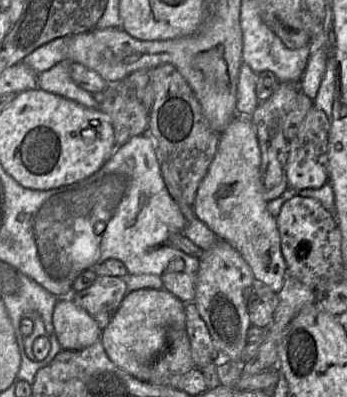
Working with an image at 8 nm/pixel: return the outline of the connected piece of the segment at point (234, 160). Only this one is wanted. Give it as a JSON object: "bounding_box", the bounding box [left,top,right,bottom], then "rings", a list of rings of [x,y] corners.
{"bounding_box":[193,115,286,292],"rings":[[[237,115],[220,136],[216,155],[201,181],[193,204],[195,216],[200,219],[218,239],[228,242],[247,262],[256,281],[260,281],[274,292],[283,287],[286,277],[286,263],[281,251],[280,235],[276,217],[267,209],[263,197],[260,176],[261,151],[250,116]]]}

